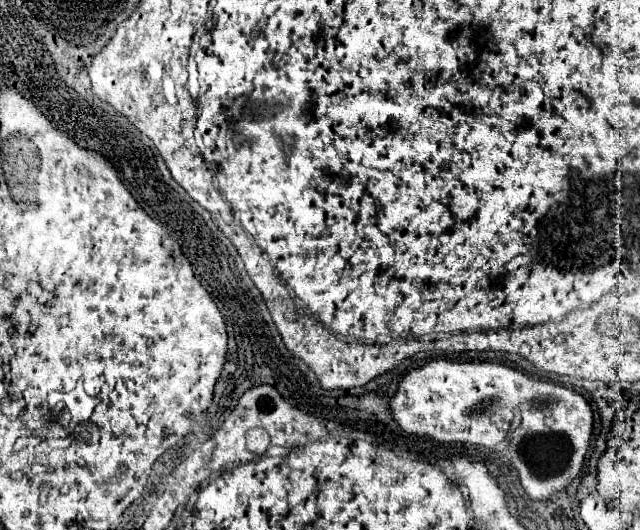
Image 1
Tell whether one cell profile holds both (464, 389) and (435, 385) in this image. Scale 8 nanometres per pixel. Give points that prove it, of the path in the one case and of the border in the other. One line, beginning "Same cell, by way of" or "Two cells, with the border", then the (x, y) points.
Same cell, by way of (449, 385)

